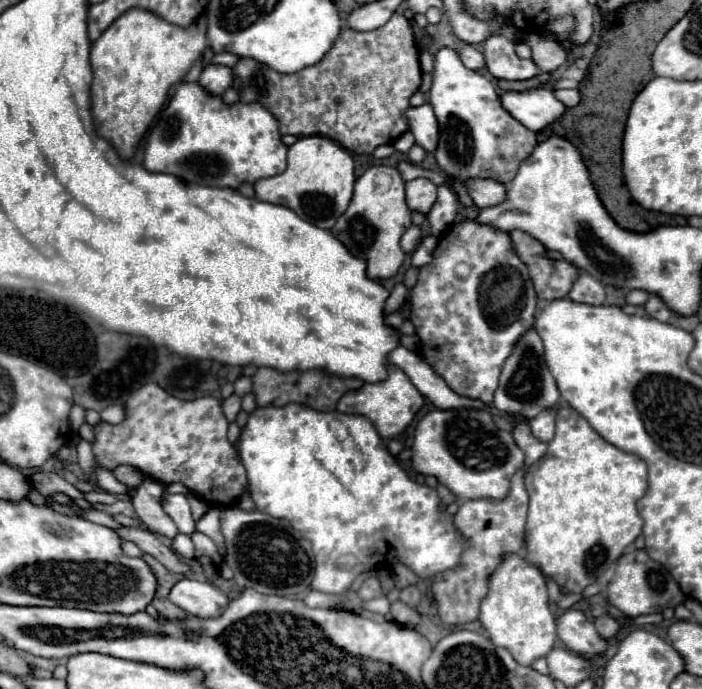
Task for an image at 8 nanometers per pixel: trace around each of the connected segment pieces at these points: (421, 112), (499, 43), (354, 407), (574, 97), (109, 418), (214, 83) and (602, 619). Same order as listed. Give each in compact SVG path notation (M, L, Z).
M431 104L409 108L407 120L409 120L409 130L415 136L415 142L423 146L427 152L433 152L439 142L439 122Z
M489 36L483 42L483 54L489 72L499 80L529 80L539 74L533 60L521 60L515 54L515 42L507 36Z
M393 364L387 366L387 378L383 382L375 382L375 384L363 384L359 390L351 390L347 392L339 404L337 410L345 412L345 414L361 414L367 416L381 438L391 440L395 436L399 436L409 422L413 420L413 416L417 414L417 410L423 406L423 396L419 394L419 390L411 384L411 380L405 376L405 372Z
M557 90L557 92L555 92L555 96L557 96L557 100L559 100L559 102L563 102L567 108L577 106L577 104L579 104L579 100L581 100L577 90Z
M121 404L107 406L107 408L101 412L101 420L103 420L103 422L109 422L109 424L119 424L123 418L125 418L125 406L121 406Z
M209 64L199 76L199 84L213 96L221 96L231 86L231 68Z
M605 614L605 616L599 616L599 618L595 618L595 628L597 628L597 632L603 636L603 638L613 638L615 634L617 634L617 630L619 630L619 622L613 618L613 616L609 616L609 614Z

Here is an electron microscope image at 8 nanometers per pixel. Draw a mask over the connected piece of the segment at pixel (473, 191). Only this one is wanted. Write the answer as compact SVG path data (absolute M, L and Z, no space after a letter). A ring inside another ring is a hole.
M471 178L465 182L467 192L471 196L471 200L479 206L479 208L487 208L487 206L495 206L499 202L505 200L507 192L505 186L495 182L495 180L485 180L485 178Z

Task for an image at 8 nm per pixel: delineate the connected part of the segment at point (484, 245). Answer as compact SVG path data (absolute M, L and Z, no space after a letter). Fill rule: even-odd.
M473 220L455 224L451 232L439 240L433 252L433 260L419 270L417 284L409 292L409 298L411 298L409 320L415 326L415 332L421 340L423 360L459 396L491 404L499 372L507 356L511 354L515 342L533 326L537 310L537 296L527 266L513 252L509 234Z

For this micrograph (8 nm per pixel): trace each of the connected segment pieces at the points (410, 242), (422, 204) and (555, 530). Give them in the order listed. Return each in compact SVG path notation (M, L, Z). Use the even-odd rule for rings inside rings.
M411 224L411 226L405 230L403 238L401 238L401 248L403 248L405 252L413 252L415 246L419 244L419 240L421 240L421 226Z
M415 178L407 182L407 204L411 210L427 214L437 198L437 186L427 178Z
M567 402L557 408L555 420L555 438L549 442L545 456L525 474L525 488L529 494L525 558L539 566L543 574L551 576L559 586L567 584L567 590L581 594L581 590L601 578L641 534L643 520L635 504L647 490L647 464L639 456L623 452L603 440Z

